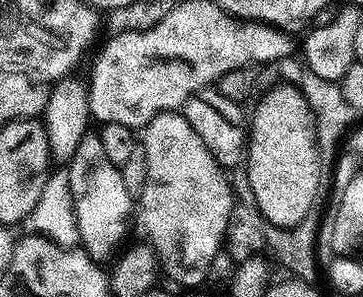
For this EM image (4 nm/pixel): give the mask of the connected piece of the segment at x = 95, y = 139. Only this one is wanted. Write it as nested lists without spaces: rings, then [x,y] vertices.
[[[87,133],[76,145],[76,153],[68,164],[68,174],[81,248],[95,262],[104,263],[108,256],[107,261],[117,252],[116,247],[126,233],[133,196],[127,193],[121,170],[108,161],[104,144],[96,133]]]

